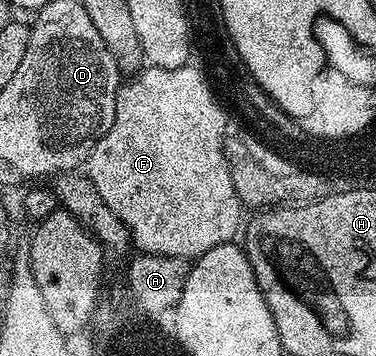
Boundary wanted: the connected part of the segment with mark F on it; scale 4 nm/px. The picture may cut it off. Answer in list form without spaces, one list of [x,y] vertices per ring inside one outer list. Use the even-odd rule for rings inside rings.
[[[152,66],[144,67],[143,71],[136,72],[120,87],[117,94],[117,114],[113,118],[113,126],[109,126],[109,134],[93,146],[93,150],[87,156],[85,175],[97,188],[97,193],[113,212],[124,223],[130,232],[133,244],[139,247],[138,251],[153,256],[181,256],[184,258],[198,258],[204,256],[213,246],[232,243],[236,239],[235,231],[239,228],[239,211],[241,205],[239,196],[235,193],[235,183],[231,177],[231,171],[227,165],[227,159],[223,153],[223,140],[228,131],[223,128],[223,120],[219,120],[219,109],[224,105],[213,87],[212,81],[203,77],[193,66],[179,69],[161,69]]]

